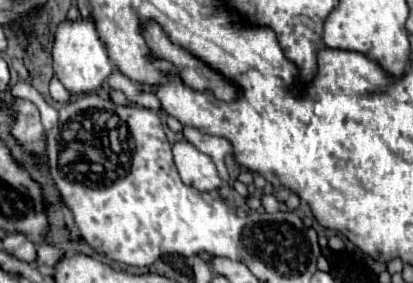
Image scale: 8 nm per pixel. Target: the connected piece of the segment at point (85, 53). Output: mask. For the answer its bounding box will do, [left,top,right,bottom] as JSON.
[53,20,113,96]

